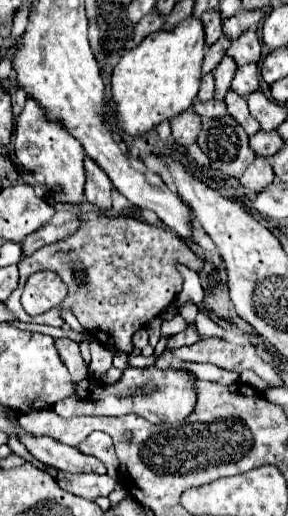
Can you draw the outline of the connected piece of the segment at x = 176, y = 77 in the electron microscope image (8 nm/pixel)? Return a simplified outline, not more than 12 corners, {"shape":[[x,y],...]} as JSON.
{"shape":[[204,29],[148,35],[112,71],[114,127],[140,137],[200,89]]}

